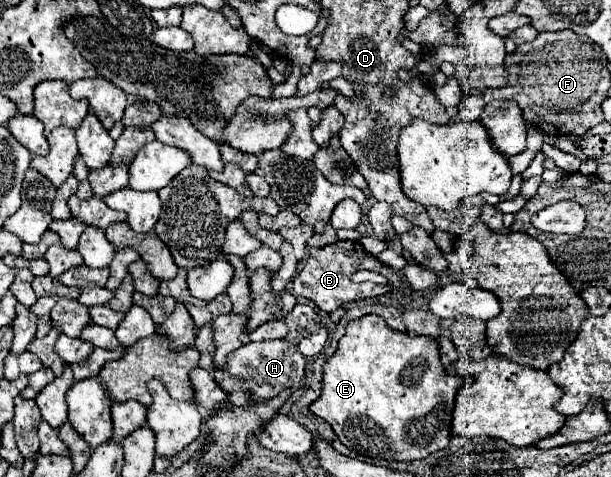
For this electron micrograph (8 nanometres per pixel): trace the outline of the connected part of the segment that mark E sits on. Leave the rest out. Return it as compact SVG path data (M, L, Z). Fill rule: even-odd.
M365 315L357 321L351 321L347 323L347 331L343 335L343 339L339 341L339 347L337 347L337 353L333 353L325 367L323 367L323 389L321 389L321 395L315 403L311 403L311 411L325 419L333 431L337 433L337 437L341 439L343 445L347 445L349 449L365 455L365 457L373 457L373 459L387 459L387 461L415 461L415 459L425 459L427 455L433 453L433 445L441 445L441 449L445 449L449 445L449 439L451 439L451 421L453 421L453 409L455 409L455 397L459 393L459 389L463 387L463 377L453 377L445 371L443 363L441 363L441 357L439 357L439 343L433 339L433 337L425 337L425 335L409 335L409 333L399 333L395 329L391 329L387 325L387 321L381 317L381 315Z

